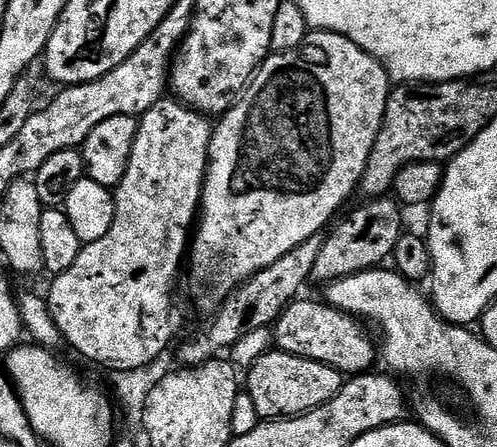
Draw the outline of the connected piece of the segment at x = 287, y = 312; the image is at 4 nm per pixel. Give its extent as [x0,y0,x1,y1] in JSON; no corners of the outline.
[275,298,374,377]

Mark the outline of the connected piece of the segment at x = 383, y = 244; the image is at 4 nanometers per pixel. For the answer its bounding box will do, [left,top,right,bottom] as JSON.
[311,198,402,282]

